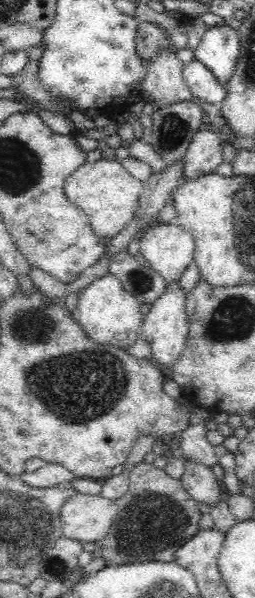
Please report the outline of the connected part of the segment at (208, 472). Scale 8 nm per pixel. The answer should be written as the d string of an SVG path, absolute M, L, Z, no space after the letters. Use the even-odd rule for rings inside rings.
M186 462L181 477L185 491L199 504L214 508L224 500L224 488L212 474L212 469L204 464Z

